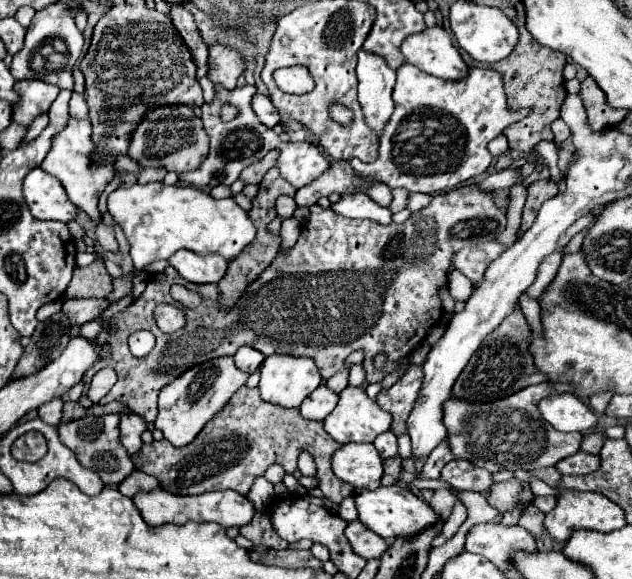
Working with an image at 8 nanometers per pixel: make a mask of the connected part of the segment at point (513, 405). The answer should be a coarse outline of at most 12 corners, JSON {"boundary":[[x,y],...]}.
{"boundary":[[530,385],[500,401],[444,405],[450,451],[490,473],[552,467],[580,449]]}

